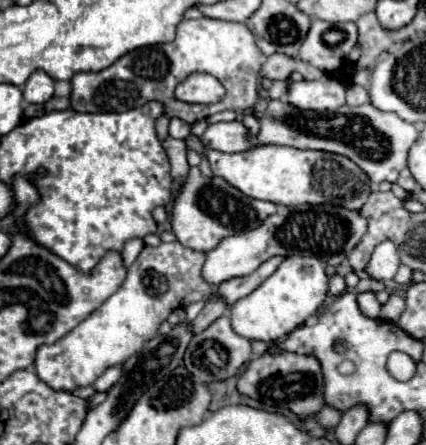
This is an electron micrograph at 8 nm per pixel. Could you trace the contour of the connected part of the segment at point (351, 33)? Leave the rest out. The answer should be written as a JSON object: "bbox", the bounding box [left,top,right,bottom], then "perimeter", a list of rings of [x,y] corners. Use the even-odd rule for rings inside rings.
{"bbox":[298,20,358,74],"perimeter":[[[312,20],[310,32],[300,48],[298,58],[312,64],[314,68],[322,70],[324,74],[332,74],[346,66],[348,54],[358,42],[358,30],[354,22],[342,22],[342,24],[330,24],[324,20]],[[328,30],[338,30],[342,34],[342,40],[338,44],[328,44],[324,40],[324,34]]]}

